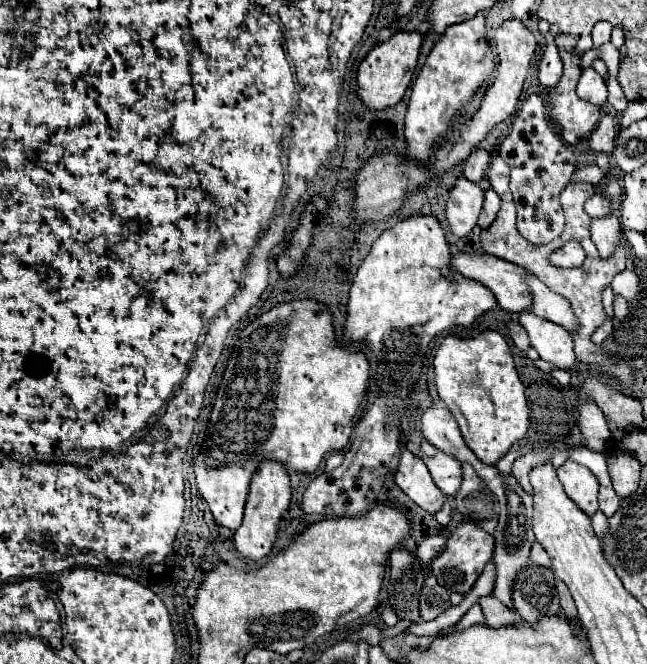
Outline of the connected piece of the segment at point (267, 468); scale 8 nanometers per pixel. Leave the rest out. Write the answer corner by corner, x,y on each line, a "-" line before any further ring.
270,460
262,462
250,484
244,522
234,532
234,546
244,558
262,560
270,554
278,538
278,526
282,520
282,514
290,508
290,498
292,498
292,492
290,492
290,478
288,478
286,468
278,462
270,462

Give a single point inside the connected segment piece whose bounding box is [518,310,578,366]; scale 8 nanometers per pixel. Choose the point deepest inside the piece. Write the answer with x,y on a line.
553,343

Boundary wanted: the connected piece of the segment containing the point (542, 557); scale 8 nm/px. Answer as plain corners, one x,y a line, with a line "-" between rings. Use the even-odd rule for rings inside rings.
534,542
530,551
530,560
539,566
543,566
548,568
550,566
550,558
548,558
548,554
544,552
544,548
538,544
538,542

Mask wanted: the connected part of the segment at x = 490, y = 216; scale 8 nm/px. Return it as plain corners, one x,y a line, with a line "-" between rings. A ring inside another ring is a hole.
490,188
490,190
486,190
484,210
482,210
480,218
478,218
478,226
480,226
482,230
490,228
490,224
494,222
494,218
496,218
496,216
498,216
498,212
500,212
500,206
502,206
502,200
498,198
498,194
496,194
492,188

